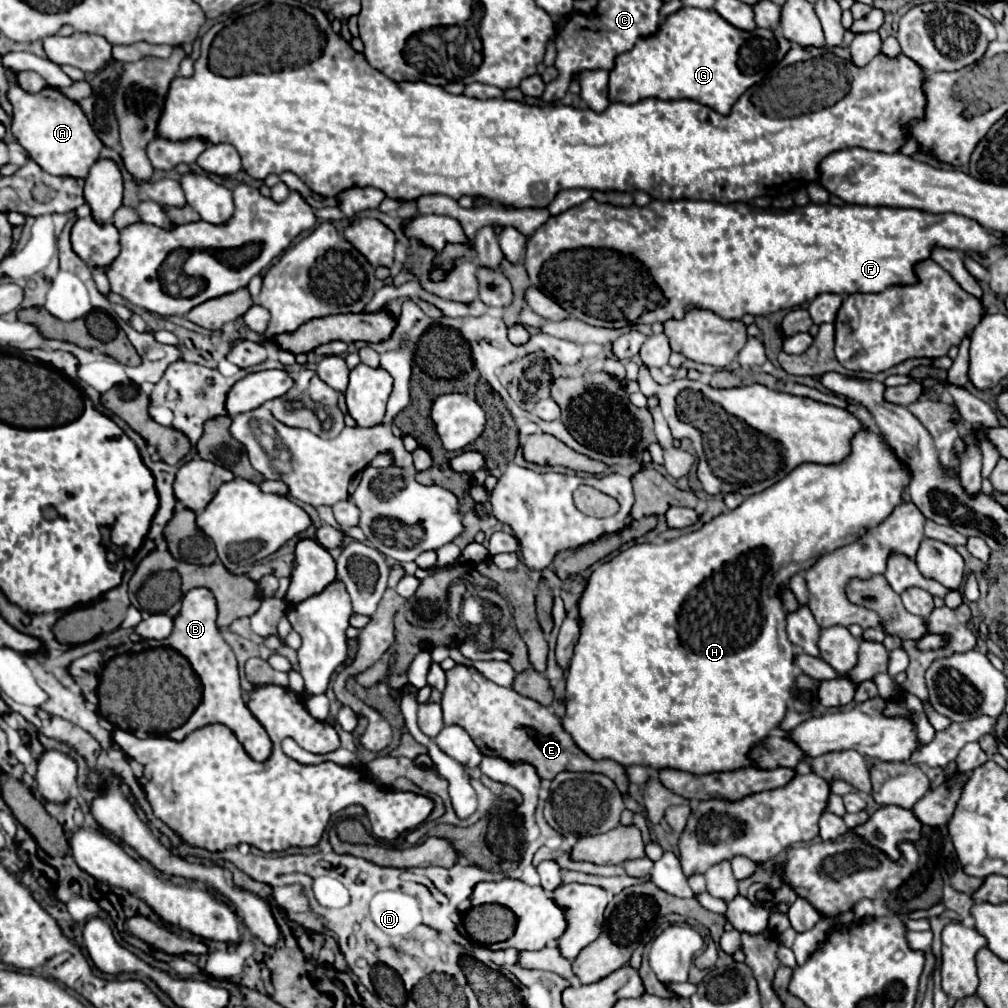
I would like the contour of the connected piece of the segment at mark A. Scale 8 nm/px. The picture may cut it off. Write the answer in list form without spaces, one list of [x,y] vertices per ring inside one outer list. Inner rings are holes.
[[[6,69],[6,79],[10,85],[6,99],[13,107],[11,131],[16,141],[26,149],[28,157],[36,161],[50,175],[68,175],[68,177],[84,179],[92,163],[100,157],[100,149],[104,145],[100,143],[96,131],[92,131],[92,125],[88,123],[84,111],[80,111],[80,105],[68,99],[58,89],[46,87],[36,95],[24,91],[18,83],[14,69]]]

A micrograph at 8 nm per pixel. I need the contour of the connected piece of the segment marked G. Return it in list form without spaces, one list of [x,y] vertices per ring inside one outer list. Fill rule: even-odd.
[[[682,7],[664,19],[658,33],[648,39],[638,39],[632,51],[626,51],[616,59],[616,67],[610,71],[610,101],[638,103],[648,97],[672,101],[672,99],[692,99],[712,107],[714,111],[728,115],[736,99],[754,83],[760,83],[776,67],[784,55],[790,51],[790,41],[782,39],[772,29],[756,27],[754,31],[740,31],[728,21],[720,19],[716,11],[704,11],[694,7]]]

